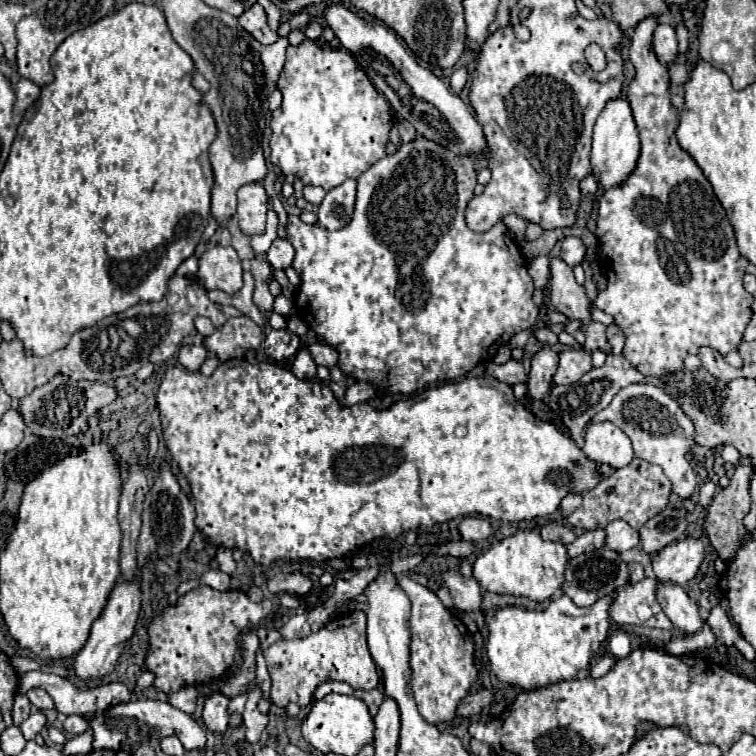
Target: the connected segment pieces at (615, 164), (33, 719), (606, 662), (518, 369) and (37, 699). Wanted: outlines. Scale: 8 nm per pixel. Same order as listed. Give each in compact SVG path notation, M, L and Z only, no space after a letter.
M626 98L610 100L594 126L590 164L592 164L592 174L596 176L600 184L600 192L594 194L594 200L598 200L600 194L604 194L606 190L624 184L626 178L634 172L638 164L638 156L640 156L640 138L638 138L638 130L632 118L630 104L626 102Z
M34 712L34 714L30 714L30 716L20 724L20 730L22 730L22 734L24 734L26 740L34 740L34 736L46 726L46 722L48 722L46 714Z
M604 656L600 662L596 662L590 670L588 670L588 678L600 678L600 676L604 676L610 668L614 666L614 658L610 658L610 656Z
M510 360L510 362L502 364L502 366L498 366L494 362L488 362L486 374L494 376L498 380L504 380L508 384L518 384L518 382L526 384L528 382L528 372L524 370L524 366L518 360Z
M32 688L32 690L28 690L26 692L26 696L30 698L30 702L36 706L36 708L40 708L40 710L52 710L54 708L54 700L46 694L46 690L42 690L42 688Z

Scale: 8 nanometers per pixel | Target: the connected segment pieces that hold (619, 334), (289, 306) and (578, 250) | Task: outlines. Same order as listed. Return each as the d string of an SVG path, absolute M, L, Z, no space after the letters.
M610 324L608 330L606 330L606 336L608 336L610 344L612 344L612 352L620 354L622 348L624 348L624 342L626 342L626 336L624 336L622 328L618 324Z
M278 296L278 298L274 300L274 312L282 314L282 316L290 316L292 310L294 310L294 304L292 304L292 300L288 300L286 296Z
M564 238L560 248L562 248L562 250L560 250L560 258L562 258L570 268L574 268L576 264L580 264L582 258L584 258L584 252L586 252L580 238Z

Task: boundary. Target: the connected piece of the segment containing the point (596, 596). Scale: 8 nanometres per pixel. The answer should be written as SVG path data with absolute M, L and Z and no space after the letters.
M604 546L600 550L592 550L592 552L586 552L586 554L580 554L580 556L568 560L562 592L576 606L592 606L596 600L600 600L600 598L604 598L608 594L614 594L620 586L626 586L628 582L630 582L628 564L620 558L618 552Z

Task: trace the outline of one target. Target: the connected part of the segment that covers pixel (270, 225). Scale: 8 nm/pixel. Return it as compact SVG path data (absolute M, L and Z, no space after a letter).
M268 210L268 222L266 222L266 232L260 236L252 236L250 244L256 254L266 254L270 244L276 240L276 226L278 226L278 214L274 210Z

